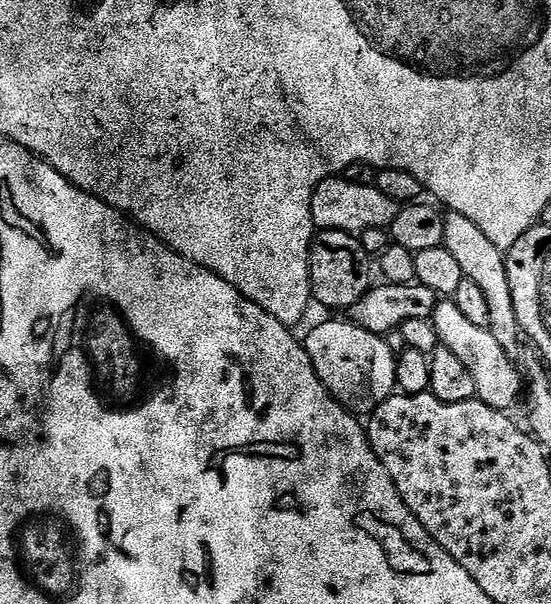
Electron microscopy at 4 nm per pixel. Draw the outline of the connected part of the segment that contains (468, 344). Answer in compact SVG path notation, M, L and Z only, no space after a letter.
M439 300L435 304L435 312L429 321L437 328L439 345L449 348L465 368L473 375L475 393L480 402L489 404L489 408L497 408L504 412L514 411L518 404L519 397L525 394L525 378L520 367L513 363L512 355L501 348L497 336L493 336L490 328L472 324L463 313L457 308L454 300Z

